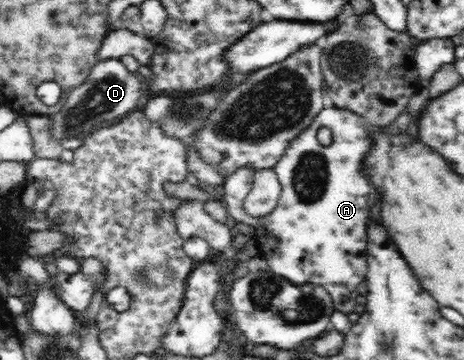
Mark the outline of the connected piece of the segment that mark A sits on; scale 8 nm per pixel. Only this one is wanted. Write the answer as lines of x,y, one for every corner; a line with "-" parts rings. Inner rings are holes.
322,108
312,123
289,144
273,168
281,185
281,197
277,207
269,215
254,218
244,212
243,204
253,188
255,171
244,167
223,183
227,213
237,223
255,227
254,240
258,256
266,259
269,270
296,285
322,286
335,302
335,309
345,314
359,309
356,304
356,297
359,295
356,287
367,278
367,225
370,209
378,199
376,187
372,187
372,183
364,179
360,163
366,157
364,151
368,151
370,147
368,126
362,116
346,108
-
322,127
332,133
332,143
329,146
321,145
317,139

